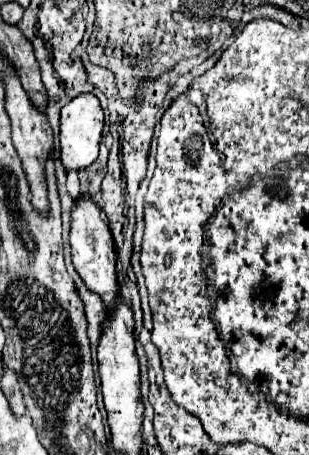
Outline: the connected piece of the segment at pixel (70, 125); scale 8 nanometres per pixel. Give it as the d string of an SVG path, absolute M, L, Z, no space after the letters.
M80 94L60 110L60 160L66 172L84 170L98 158L98 146L104 128L100 102L92 94Z

